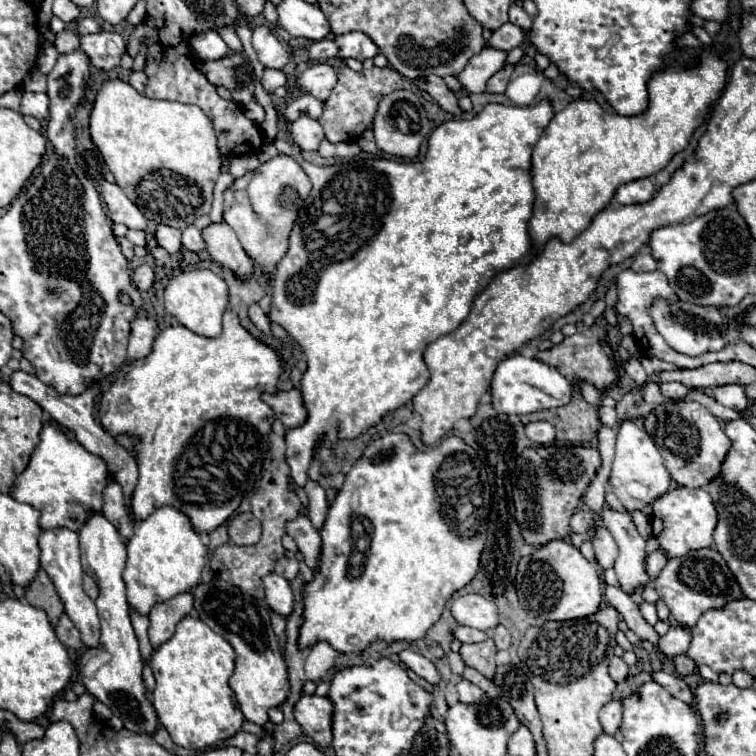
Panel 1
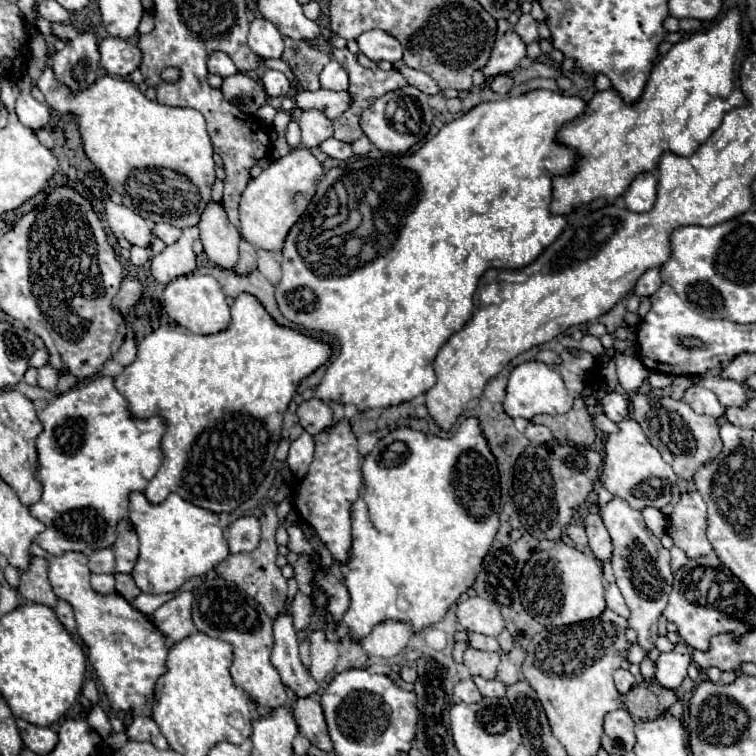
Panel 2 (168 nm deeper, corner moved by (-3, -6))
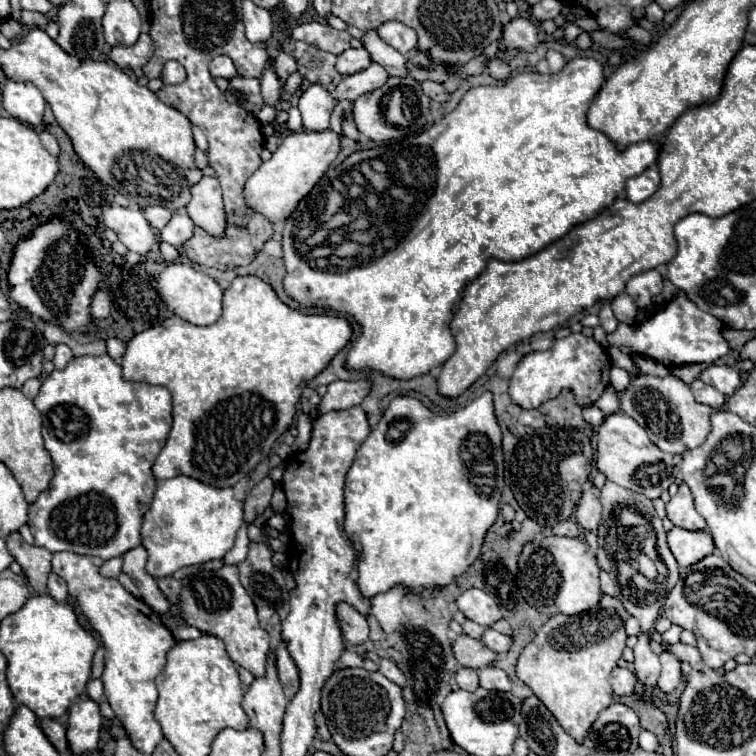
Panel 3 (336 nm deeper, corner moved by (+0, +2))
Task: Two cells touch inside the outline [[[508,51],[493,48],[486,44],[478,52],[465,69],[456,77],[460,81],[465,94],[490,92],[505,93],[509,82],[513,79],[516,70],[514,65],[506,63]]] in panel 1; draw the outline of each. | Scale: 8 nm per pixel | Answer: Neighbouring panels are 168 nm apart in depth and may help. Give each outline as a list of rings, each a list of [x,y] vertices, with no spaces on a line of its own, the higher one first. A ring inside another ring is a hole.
[[[486,44],[481,52],[472,56],[465,69],[456,76],[465,94],[486,92],[487,81],[505,66],[507,54],[508,51]]]
[[[506,63],[501,70],[498,70],[498,72],[495,72],[495,74],[489,78],[486,84],[486,91],[490,93],[505,93],[507,85],[515,74],[511,74],[513,70],[516,70],[516,67]]]

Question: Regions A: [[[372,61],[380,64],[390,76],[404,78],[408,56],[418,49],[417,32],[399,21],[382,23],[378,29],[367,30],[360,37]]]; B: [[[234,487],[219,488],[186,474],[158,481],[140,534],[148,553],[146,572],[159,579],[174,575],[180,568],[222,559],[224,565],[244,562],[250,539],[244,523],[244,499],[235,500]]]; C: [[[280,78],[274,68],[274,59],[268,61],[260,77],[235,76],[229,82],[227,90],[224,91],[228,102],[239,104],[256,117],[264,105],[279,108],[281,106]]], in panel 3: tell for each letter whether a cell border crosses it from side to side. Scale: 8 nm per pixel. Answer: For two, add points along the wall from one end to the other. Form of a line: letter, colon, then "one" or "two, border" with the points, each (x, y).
A: two, border (376, 30), (384, 41), (407, 56)
B: two, border (243, 522), (236, 533), (233, 545), (222, 559)
C: two, border (260, 77), (260, 94), (265, 104)

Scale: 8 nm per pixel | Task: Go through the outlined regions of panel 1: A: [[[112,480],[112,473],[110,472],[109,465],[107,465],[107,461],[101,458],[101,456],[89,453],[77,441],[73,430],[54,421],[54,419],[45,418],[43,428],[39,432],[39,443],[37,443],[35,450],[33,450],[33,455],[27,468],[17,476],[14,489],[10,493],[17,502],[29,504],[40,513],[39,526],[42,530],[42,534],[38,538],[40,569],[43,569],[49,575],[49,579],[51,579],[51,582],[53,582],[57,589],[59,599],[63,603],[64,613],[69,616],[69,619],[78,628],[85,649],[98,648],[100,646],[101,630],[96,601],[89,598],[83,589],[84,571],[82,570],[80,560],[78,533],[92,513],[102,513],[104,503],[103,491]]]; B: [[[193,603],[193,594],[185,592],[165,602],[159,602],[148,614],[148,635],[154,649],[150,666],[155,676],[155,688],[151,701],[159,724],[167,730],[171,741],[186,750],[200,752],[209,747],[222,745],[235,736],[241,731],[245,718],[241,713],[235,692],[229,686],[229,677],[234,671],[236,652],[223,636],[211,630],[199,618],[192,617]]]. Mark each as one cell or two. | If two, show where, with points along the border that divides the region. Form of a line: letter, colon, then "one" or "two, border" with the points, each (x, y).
A: two, border (42, 530), (52, 527), (67, 527), (77, 533)
B: two, border (190, 614), (185, 615), (176, 624), (172, 635), (154, 649)

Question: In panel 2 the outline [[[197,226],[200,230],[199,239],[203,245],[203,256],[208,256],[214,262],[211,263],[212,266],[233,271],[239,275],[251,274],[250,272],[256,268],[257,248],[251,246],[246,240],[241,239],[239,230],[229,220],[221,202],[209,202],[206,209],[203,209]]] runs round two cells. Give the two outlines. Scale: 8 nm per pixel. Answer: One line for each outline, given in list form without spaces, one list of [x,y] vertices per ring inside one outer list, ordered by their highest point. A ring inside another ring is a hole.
[[[209,202],[203,209],[199,224],[203,256],[208,256],[212,266],[234,271],[239,260],[239,230],[232,224],[221,202]]]
[[[246,240],[239,242],[239,260],[234,267],[234,273],[239,275],[251,274],[257,266],[257,248],[251,246]]]

